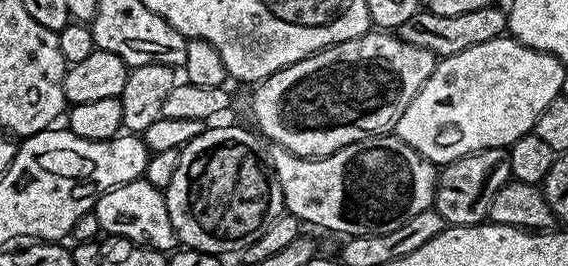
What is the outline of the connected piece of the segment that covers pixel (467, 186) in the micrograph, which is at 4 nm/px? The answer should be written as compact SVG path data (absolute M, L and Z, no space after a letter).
M483 149L479 153L470 153L456 161L448 161L439 173L439 184L435 187L434 209L448 226L481 225L488 220L487 212L493 203L493 195L501 191L501 187L512 180L507 149Z

